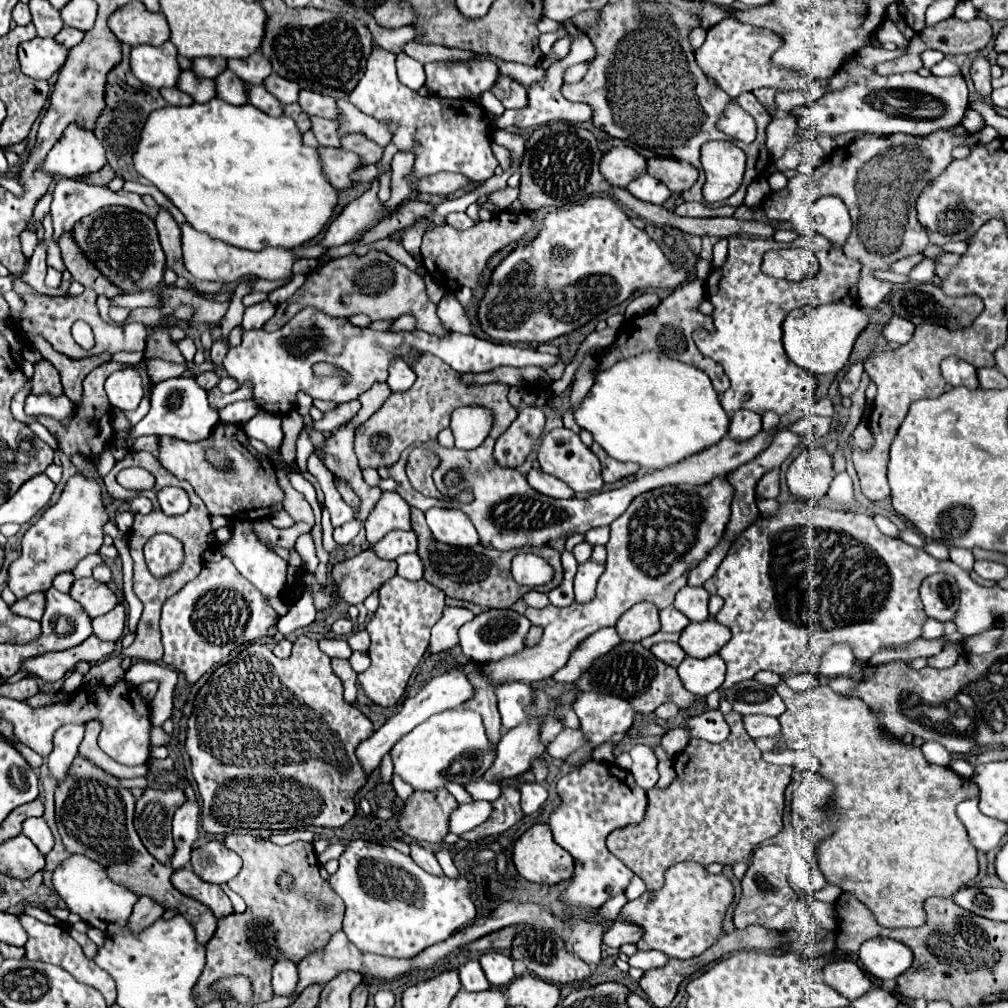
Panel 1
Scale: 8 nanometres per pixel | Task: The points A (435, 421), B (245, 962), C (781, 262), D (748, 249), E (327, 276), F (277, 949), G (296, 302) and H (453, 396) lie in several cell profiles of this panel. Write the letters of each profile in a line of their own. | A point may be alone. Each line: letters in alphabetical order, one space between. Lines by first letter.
A H
B F
C
D
E G

